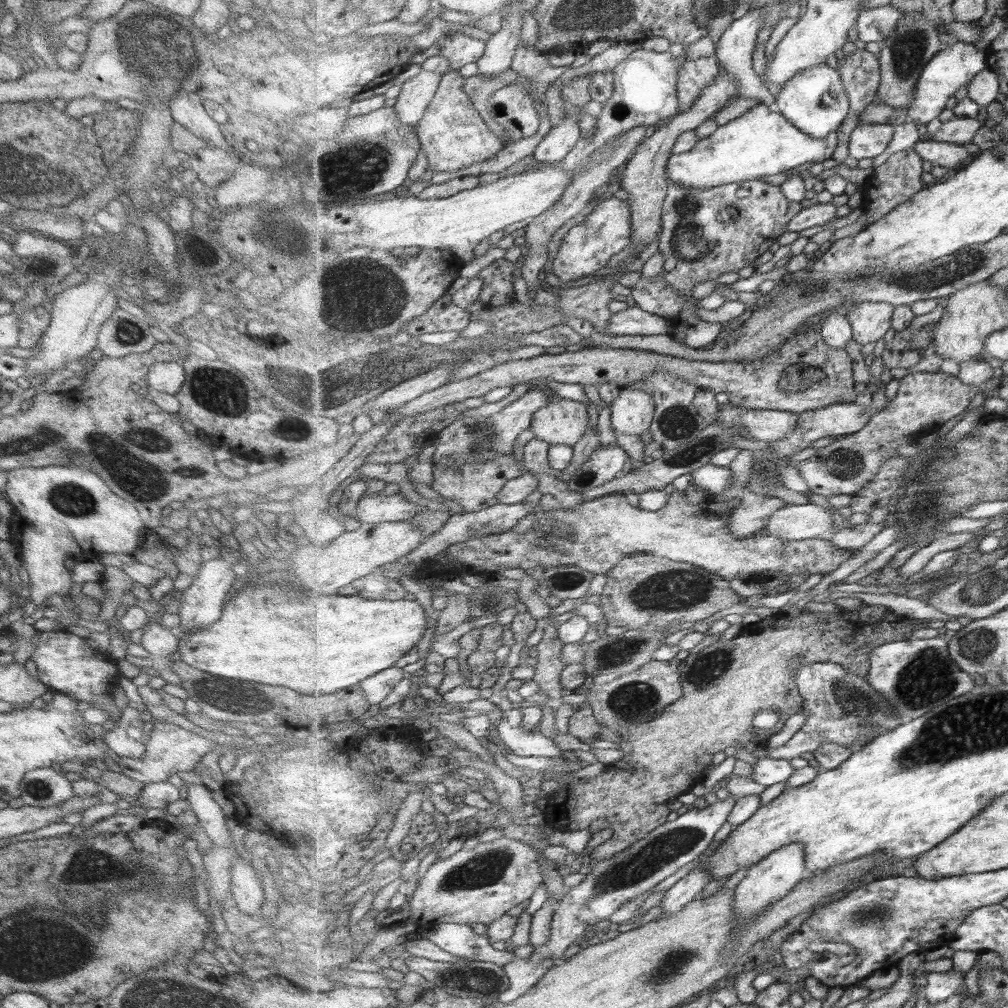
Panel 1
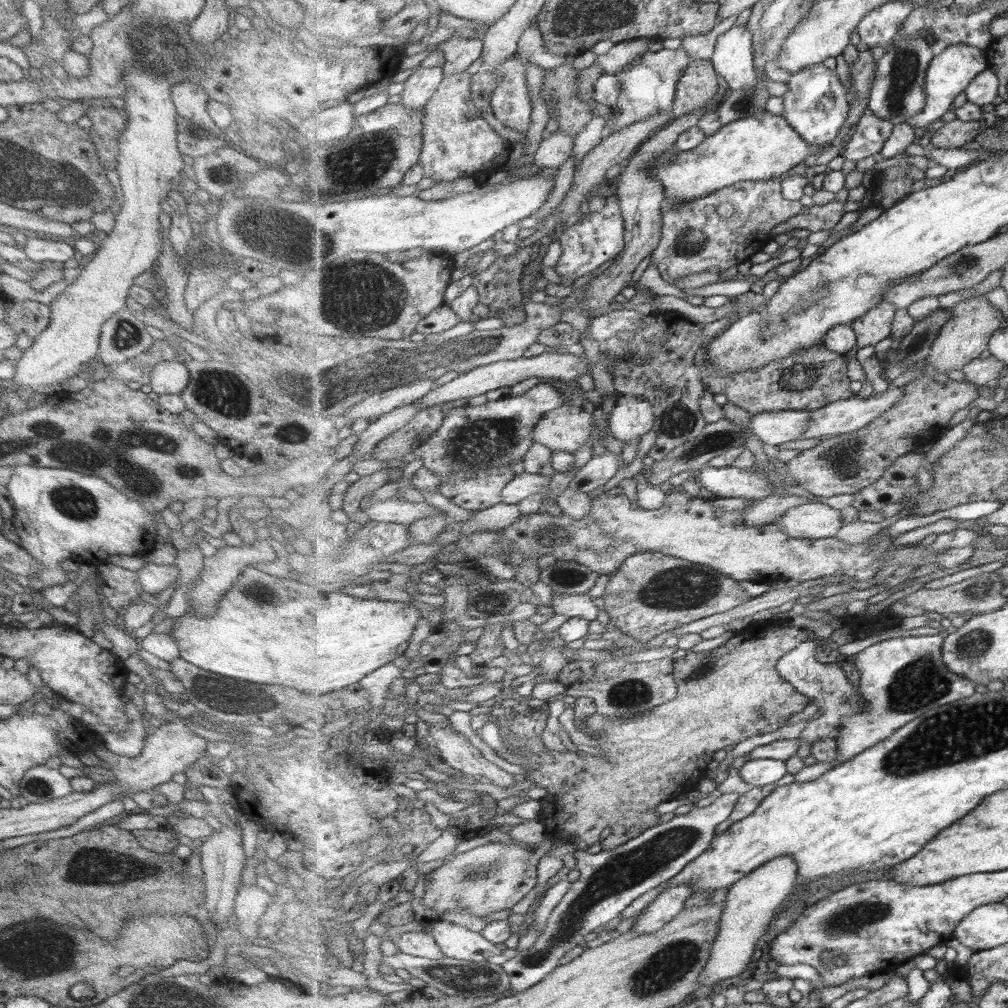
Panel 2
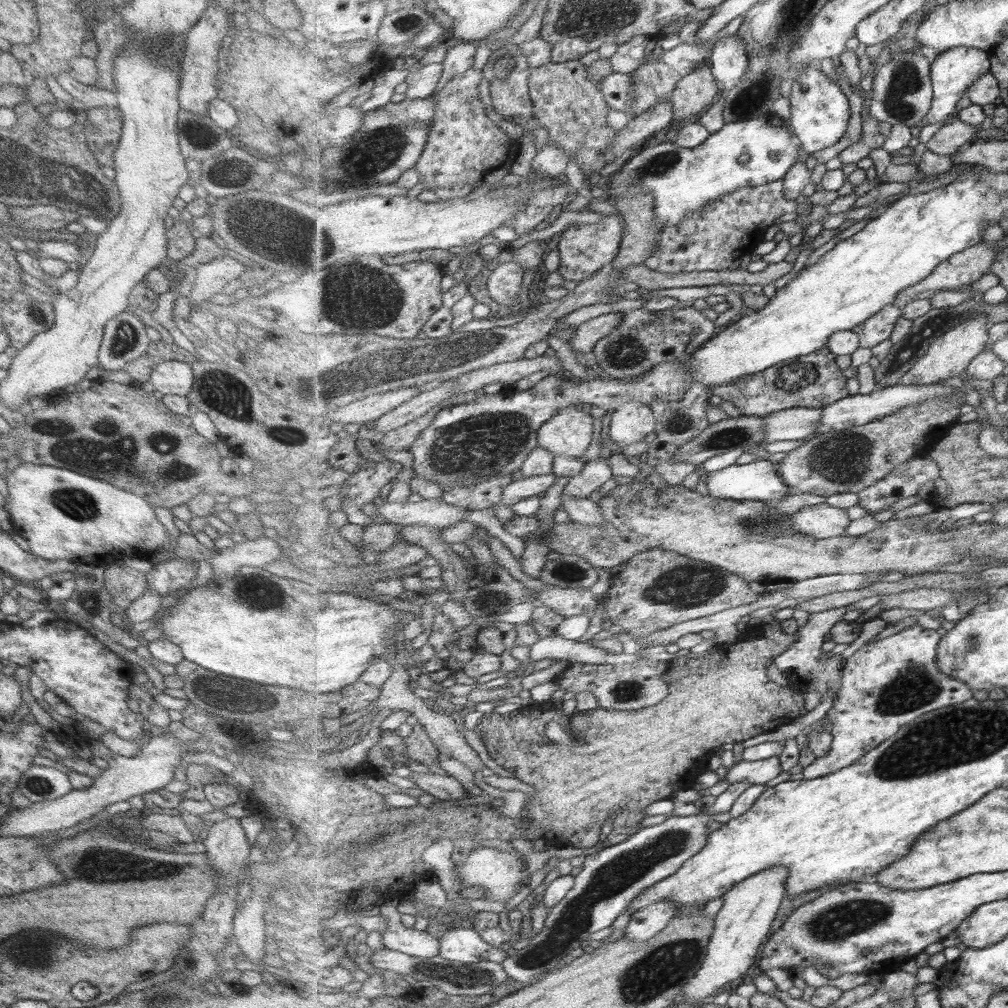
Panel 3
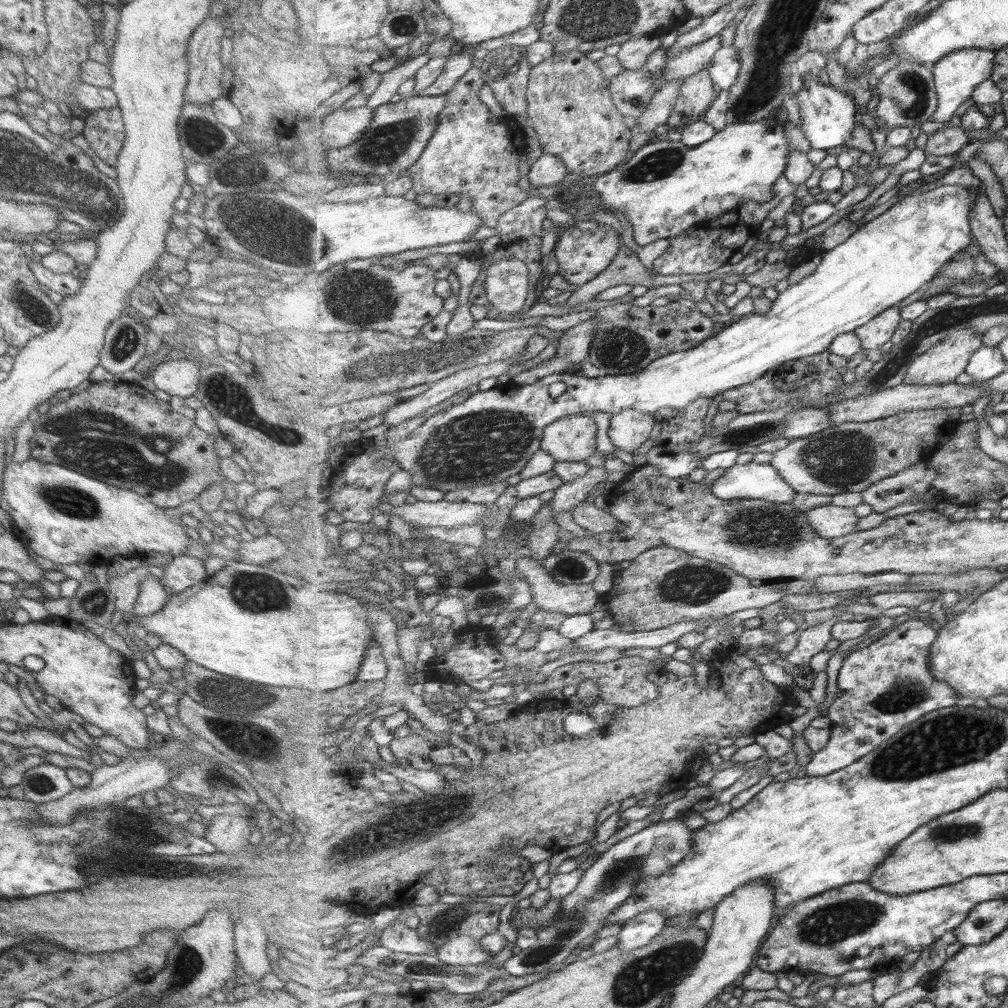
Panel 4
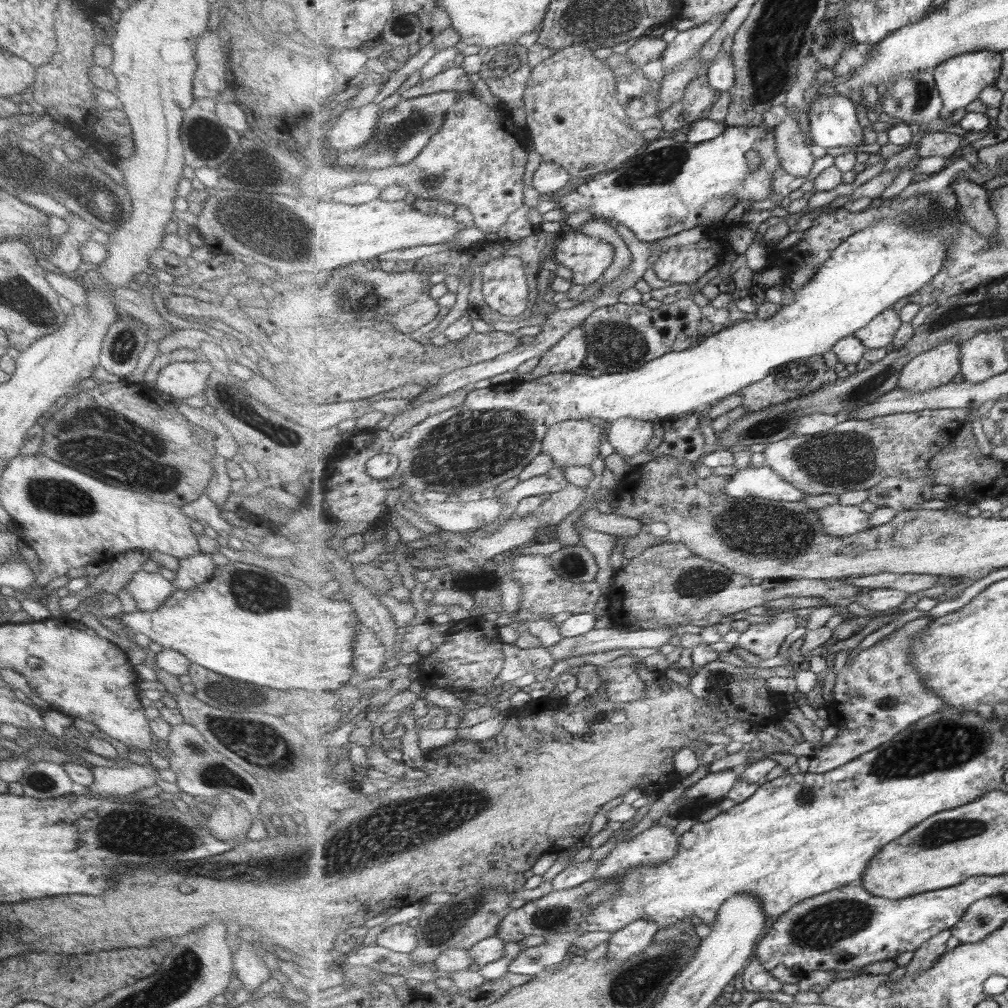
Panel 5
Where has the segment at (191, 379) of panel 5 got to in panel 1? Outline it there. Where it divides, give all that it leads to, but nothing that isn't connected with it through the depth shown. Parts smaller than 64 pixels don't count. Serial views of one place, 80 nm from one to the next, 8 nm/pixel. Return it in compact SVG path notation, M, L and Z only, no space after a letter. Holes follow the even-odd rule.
M155 362L148 368L145 378L148 388L173 395L184 381L184 370L180 363Z

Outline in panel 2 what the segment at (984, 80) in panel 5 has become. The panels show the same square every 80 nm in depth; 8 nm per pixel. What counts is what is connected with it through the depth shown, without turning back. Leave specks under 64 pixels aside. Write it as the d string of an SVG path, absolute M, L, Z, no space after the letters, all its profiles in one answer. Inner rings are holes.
M965 44L948 45L939 55L932 60L926 77L926 105L919 114L908 120L908 123L915 128L929 128L933 122L941 120L947 112L955 110L953 100L965 92L965 89L972 84L973 79L989 69L988 55L985 50L976 46Z

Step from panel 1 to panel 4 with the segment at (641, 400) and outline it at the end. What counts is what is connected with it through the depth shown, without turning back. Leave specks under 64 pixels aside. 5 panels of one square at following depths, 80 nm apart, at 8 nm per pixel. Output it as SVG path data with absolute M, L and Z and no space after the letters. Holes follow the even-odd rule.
M629 409L610 420L607 434L613 445L632 453L651 438L651 432L658 424L659 421L655 417L642 411Z

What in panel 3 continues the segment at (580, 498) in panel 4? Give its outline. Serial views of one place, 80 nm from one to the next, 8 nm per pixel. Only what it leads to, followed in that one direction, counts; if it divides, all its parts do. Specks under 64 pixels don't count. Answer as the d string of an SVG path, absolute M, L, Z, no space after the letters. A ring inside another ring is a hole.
M607 458L596 461L588 461L581 474L570 477L569 484L563 491L563 499L573 496L574 498L589 498L595 490L599 490L607 480L613 478L614 472Z

